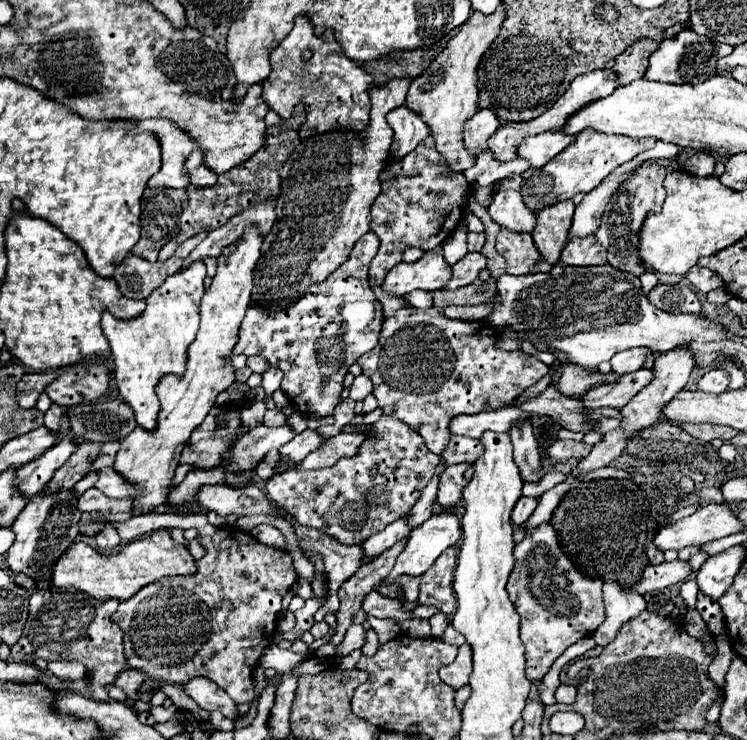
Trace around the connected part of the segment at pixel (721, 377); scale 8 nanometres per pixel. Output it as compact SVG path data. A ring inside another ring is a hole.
M710 369L698 381L698 389L706 391L706 393L722 393L722 391L728 389L728 383L730 383L730 377L728 377L726 371Z

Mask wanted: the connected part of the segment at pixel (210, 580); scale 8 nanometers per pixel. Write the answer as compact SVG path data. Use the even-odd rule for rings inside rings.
M224 525L222 539L208 543L204 549L206 555L196 561L196 575L162 577L160 581L146 585L146 589L140 589L134 597L118 605L112 621L124 631L124 655L130 667L174 685L184 685L192 677L202 675L224 689L238 705L252 703L256 697L252 683L254 667L258 665L262 651L272 645L276 619L282 611L282 597L298 579L292 555L282 549L252 543L252 537L246 531L232 525Z

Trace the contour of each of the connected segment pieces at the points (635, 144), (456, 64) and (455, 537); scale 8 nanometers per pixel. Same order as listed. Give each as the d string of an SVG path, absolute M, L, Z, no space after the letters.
M584 129L576 135L576 141L564 149L564 153L558 153L548 165L544 165L540 171L538 169L528 169L522 173L522 195L524 203L532 209L538 211L546 205L572 199L576 193L592 191L602 183L602 179L618 165L630 161L638 153L652 149L654 139L634 139L634 137L624 137L624 135L604 135L596 133L596 129Z
M504 3L496 13L484 17L484 13L472 13L464 25L458 27L456 35L446 41L446 47L438 51L438 55L430 61L430 65L412 79L406 105L418 111L424 121L430 125L432 137L436 141L436 149L448 161L452 171L464 171L474 165L476 157L464 149L462 131L466 119L476 113L478 107L478 63L492 41L500 35L500 25L504 23Z
M446 509L434 517L430 517L428 521L424 521L424 525L418 525L416 529L412 529L410 537L408 537L408 543L404 547L404 551L398 555L396 559L396 565L392 567L390 575L386 577L384 581L384 587L380 587L380 593L386 595L386 597L398 597L398 587L394 583L394 579L402 573L408 573L408 575L422 575L438 557L444 549L456 545L462 537L462 527L460 527L460 517L458 517L458 511L456 509Z

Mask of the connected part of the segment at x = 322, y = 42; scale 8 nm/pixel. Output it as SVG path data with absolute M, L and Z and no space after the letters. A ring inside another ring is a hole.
M298 15L296 19L294 19L294 29L292 29L292 31L290 31L290 33L288 33L288 35L284 37L284 41L282 41L282 43L280 43L280 45L278 45L278 47L276 47L276 49L272 51L272 55L270 55L270 65L272 65L272 71L270 71L270 77L268 77L268 79L266 79L264 83L262 83L262 87L264 87L264 93L262 93L262 97L264 97L264 101L266 101L266 105L268 105L270 109L274 109L274 111L276 111L276 113L278 113L278 115L280 115L282 119L288 119L288 117L292 115L292 109L294 109L294 105L296 105L298 101L304 101L304 103L306 103L306 123L304 123L304 125L300 127L300 131L298 131L298 133L300 133L300 137L310 137L310 135L316 135L316 133L324 133L324 131L328 131L328 129L338 129L338 127L350 127L350 129L364 129L364 125L366 125L366 121L368 121L368 111L370 111L370 101L368 101L368 89L372 87L372 77L370 77L370 75L368 75L368 73L366 73L364 69L360 69L360 67L356 65L356 61L352 61L352 59L348 59L348 57L346 57L346 55L344 55L342 51L338 51L338 53L334 53L334 51L332 51L332 45L330 45L330 41L326 41L326 35L332 35L332 31L324 31L324 35L320 35L320 37L318 37L318 35L314 33L314 25L312 25L312 21L310 21L310 17L304 17L304 15ZM296 19L308 19L308 23L306 23L306 25L296 25ZM306 49L310 49L310 51L312 51L312 57L310 57L308 61L304 61L304 51L306 51Z

